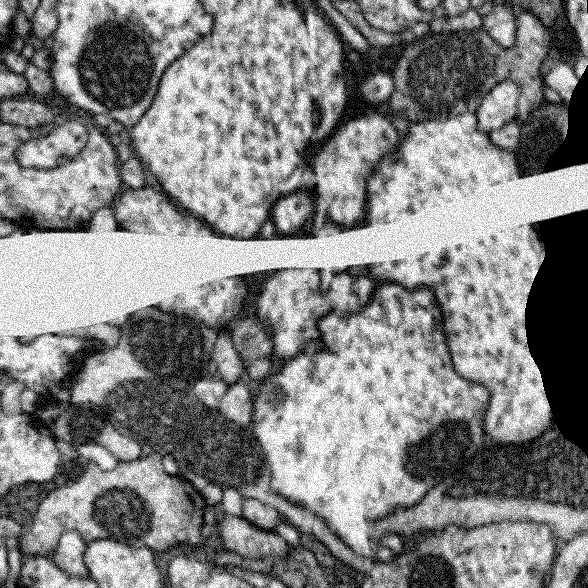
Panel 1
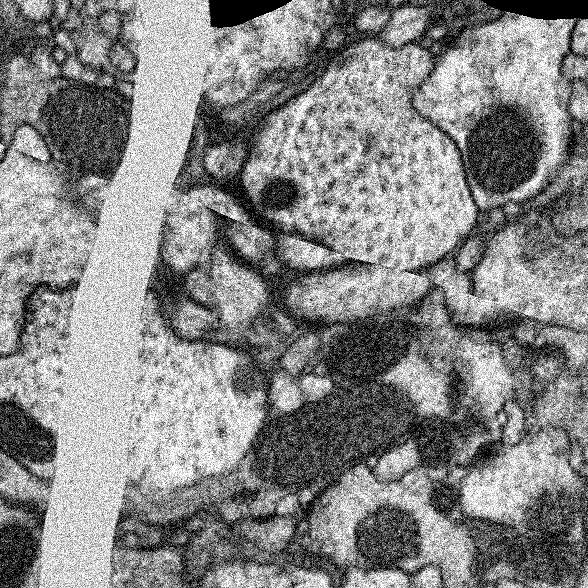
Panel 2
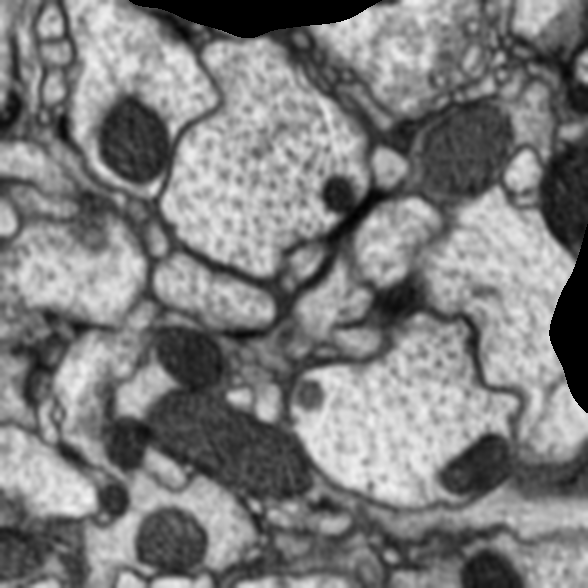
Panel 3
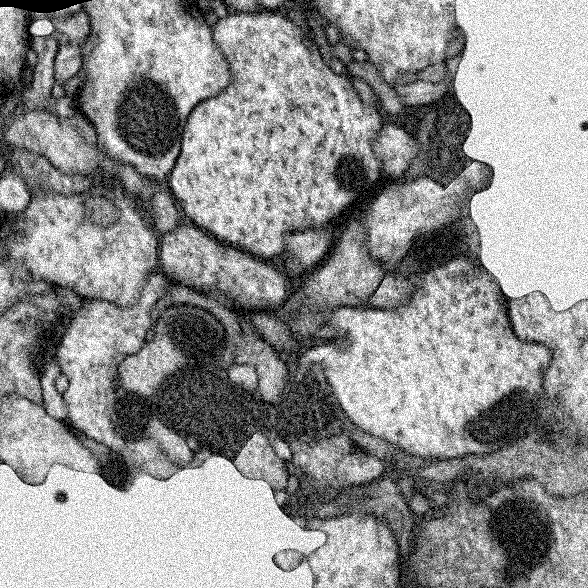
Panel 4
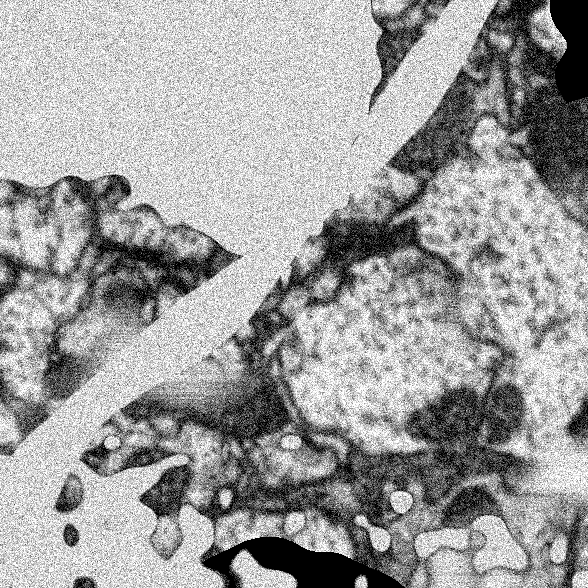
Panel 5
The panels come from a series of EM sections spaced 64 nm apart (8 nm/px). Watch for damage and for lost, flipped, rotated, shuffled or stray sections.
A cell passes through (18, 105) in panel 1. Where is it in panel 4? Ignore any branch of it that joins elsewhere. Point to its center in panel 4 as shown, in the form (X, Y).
(40, 176)

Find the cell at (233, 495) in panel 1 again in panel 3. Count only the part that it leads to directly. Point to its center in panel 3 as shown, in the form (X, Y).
(279, 519)

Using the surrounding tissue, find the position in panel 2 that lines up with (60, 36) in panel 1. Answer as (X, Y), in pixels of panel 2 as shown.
(565, 118)

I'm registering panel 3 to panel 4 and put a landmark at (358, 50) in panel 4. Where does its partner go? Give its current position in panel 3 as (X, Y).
(344, 69)

